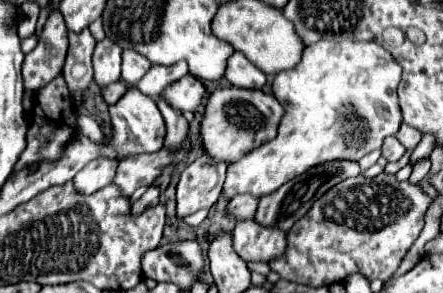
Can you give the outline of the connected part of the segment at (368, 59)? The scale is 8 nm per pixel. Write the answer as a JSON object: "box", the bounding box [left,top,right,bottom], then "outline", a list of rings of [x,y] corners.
{"box":[225,40,403,196],"outline":[[[319,40],[305,48],[301,62],[291,68],[283,70],[273,80],[273,94],[281,100],[285,108],[285,116],[279,124],[277,136],[265,142],[261,148],[251,150],[241,160],[229,164],[227,180],[225,180],[225,194],[235,196],[241,192],[249,192],[253,196],[265,196],[279,188],[279,184],[289,182],[291,178],[307,172],[307,168],[325,164],[329,160],[359,160],[371,150],[381,148],[385,136],[397,134],[403,116],[397,102],[397,84],[401,80],[401,66],[397,60],[375,42],[329,42]]]}

